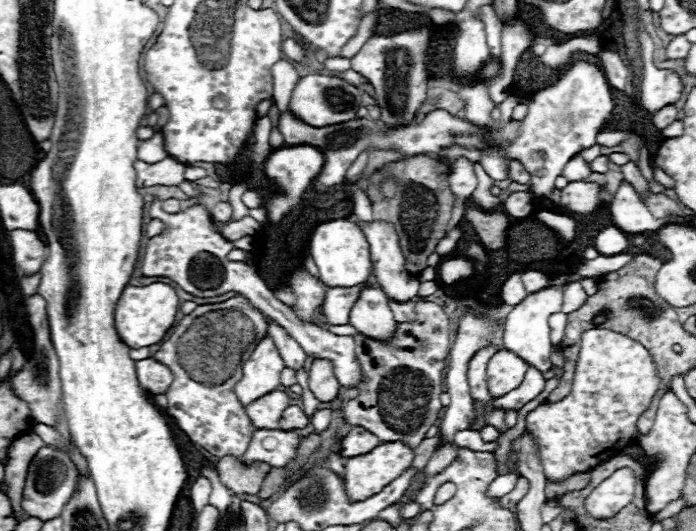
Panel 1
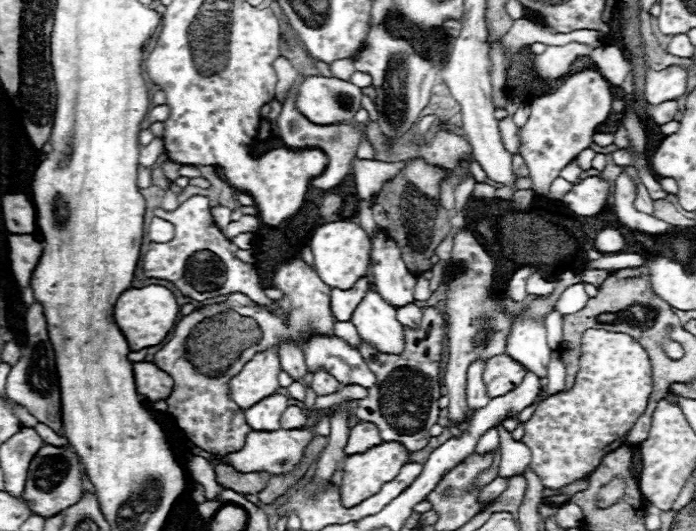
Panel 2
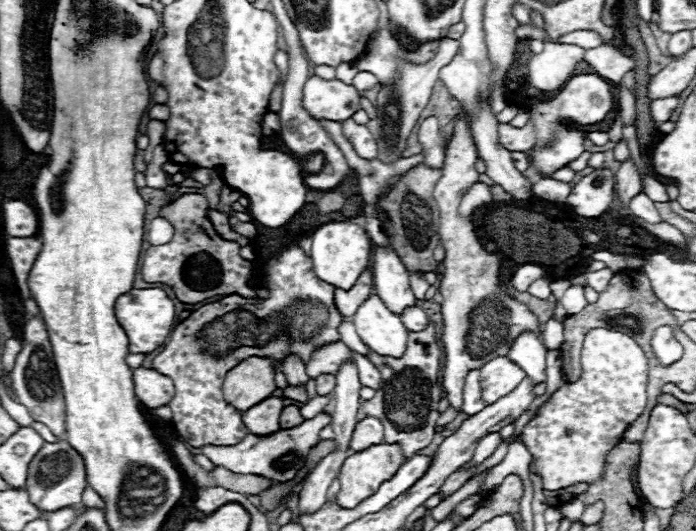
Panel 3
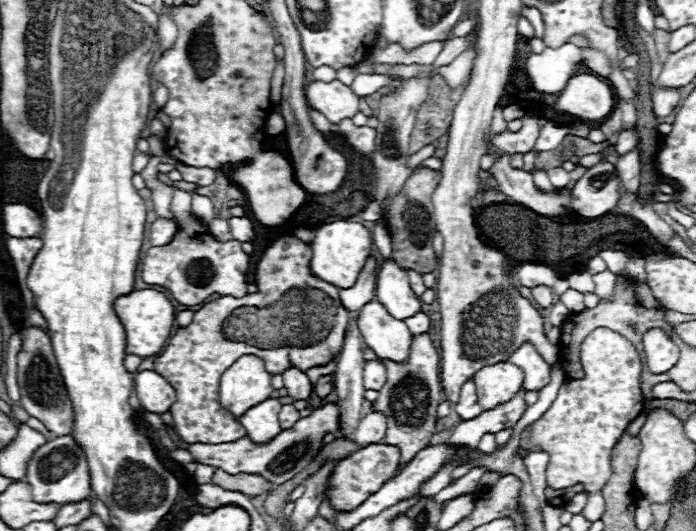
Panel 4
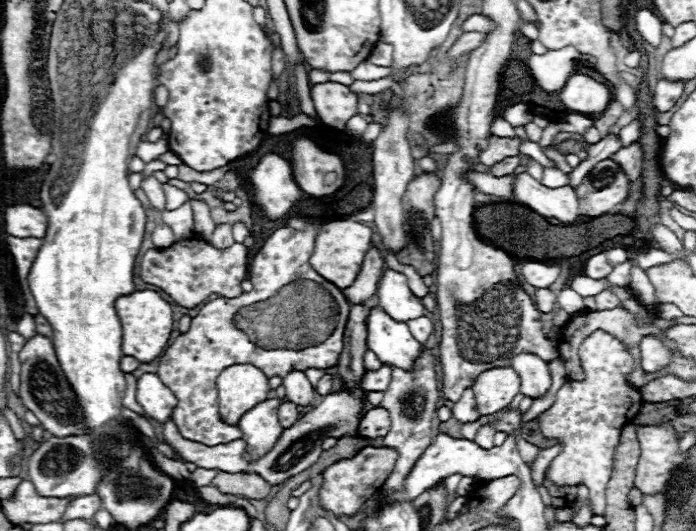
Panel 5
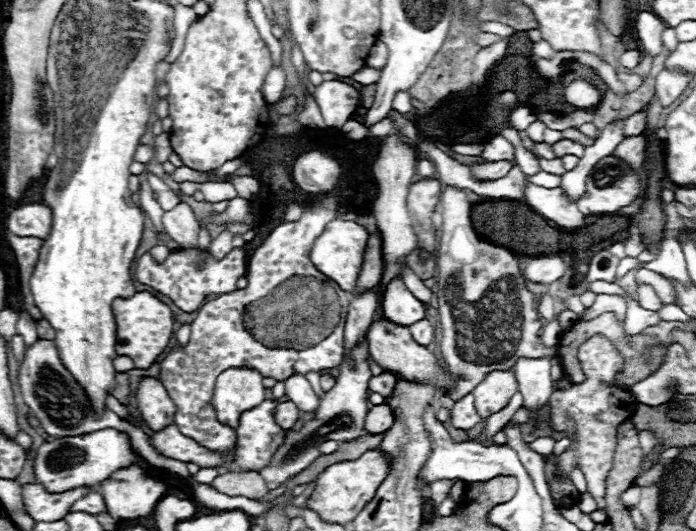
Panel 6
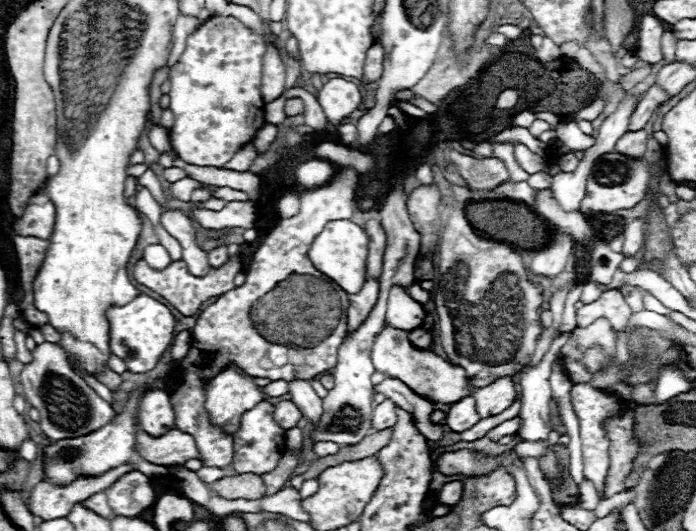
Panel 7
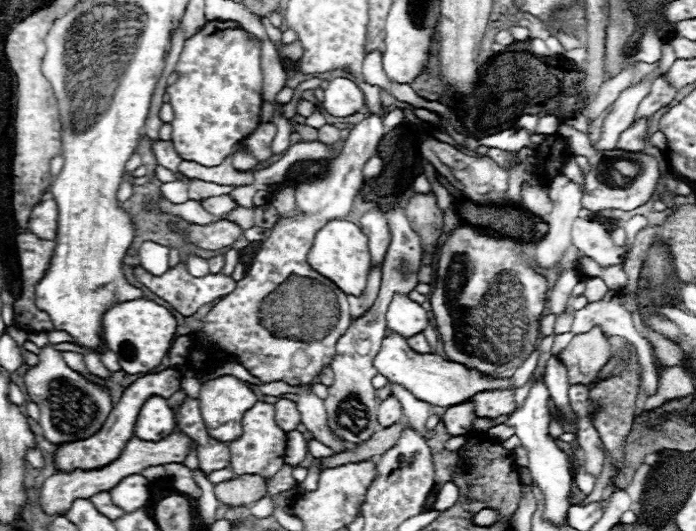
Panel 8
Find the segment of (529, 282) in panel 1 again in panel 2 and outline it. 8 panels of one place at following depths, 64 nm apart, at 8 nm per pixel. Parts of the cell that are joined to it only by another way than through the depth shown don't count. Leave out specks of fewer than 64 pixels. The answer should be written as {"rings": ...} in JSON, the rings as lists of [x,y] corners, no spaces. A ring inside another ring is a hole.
{"rings":[[[532,274],[526,282],[526,292],[534,294],[534,296],[548,296],[554,290],[554,282],[546,280],[542,274]]]}

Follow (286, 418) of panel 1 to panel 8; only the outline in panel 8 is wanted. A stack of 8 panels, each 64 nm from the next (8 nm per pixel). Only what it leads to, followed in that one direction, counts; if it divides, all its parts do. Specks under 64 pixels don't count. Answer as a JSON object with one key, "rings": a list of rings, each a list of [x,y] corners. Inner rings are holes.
{"rings":[[[280,398],[276,404],[276,424],[284,430],[284,432],[292,432],[296,430],[296,426],[300,424],[300,412],[296,408],[296,404],[292,400]]]}

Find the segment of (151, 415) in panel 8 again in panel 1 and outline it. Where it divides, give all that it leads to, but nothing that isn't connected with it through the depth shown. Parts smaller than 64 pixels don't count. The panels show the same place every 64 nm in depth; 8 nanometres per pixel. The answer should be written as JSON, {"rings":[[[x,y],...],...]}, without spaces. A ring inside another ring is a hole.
{"rings":[[[144,358],[136,362],[136,376],[138,376],[138,384],[152,396],[166,394],[172,384],[172,372],[164,364],[152,358]]]}

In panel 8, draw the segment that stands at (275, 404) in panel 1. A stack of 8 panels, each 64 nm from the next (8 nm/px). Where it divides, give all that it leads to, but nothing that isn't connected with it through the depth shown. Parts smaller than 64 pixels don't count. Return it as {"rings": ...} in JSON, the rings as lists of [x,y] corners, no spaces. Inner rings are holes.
{"rings":[[[268,402],[254,404],[242,418],[242,436],[230,444],[230,464],[234,474],[258,474],[264,480],[272,478],[284,464],[286,440],[286,432],[274,420],[274,406]]]}

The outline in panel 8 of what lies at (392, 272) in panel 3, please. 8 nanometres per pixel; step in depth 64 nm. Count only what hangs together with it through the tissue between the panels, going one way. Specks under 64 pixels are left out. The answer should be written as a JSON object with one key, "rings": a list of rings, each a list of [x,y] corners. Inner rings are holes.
{"rings":[[[396,296],[386,314],[388,330],[398,332],[402,338],[416,336],[428,326],[428,312],[406,296]]]}

